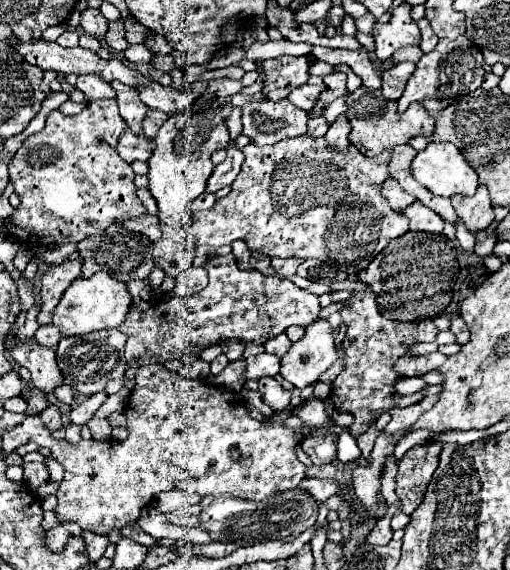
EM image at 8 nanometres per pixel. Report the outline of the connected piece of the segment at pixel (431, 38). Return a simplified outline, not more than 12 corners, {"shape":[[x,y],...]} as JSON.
{"shape":[[417,21],[421,29],[419,47],[423,53],[433,51],[439,39],[431,31],[429,21]]}

